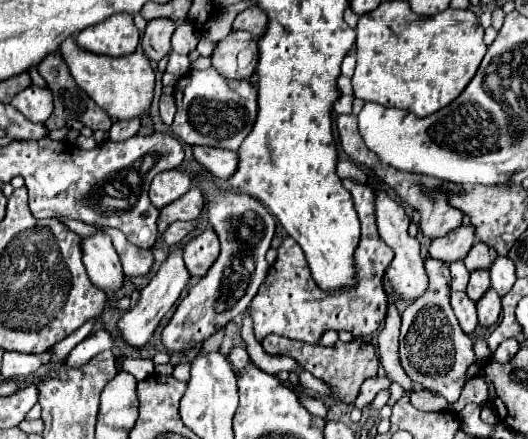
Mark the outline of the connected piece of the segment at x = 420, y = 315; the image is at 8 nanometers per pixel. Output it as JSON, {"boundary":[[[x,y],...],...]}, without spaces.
{"boundary":[[[426,260],[428,290],[406,306],[402,312],[402,340],[400,362],[412,382],[420,382],[426,390],[442,394],[448,404],[460,398],[460,390],[466,382],[466,370],[476,360],[472,352],[472,340],[462,332],[452,306],[450,306],[450,270],[440,260]]]}

